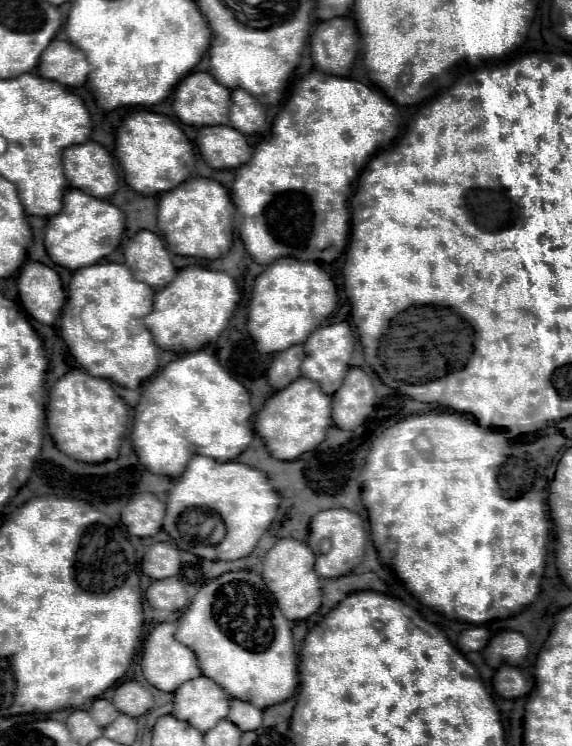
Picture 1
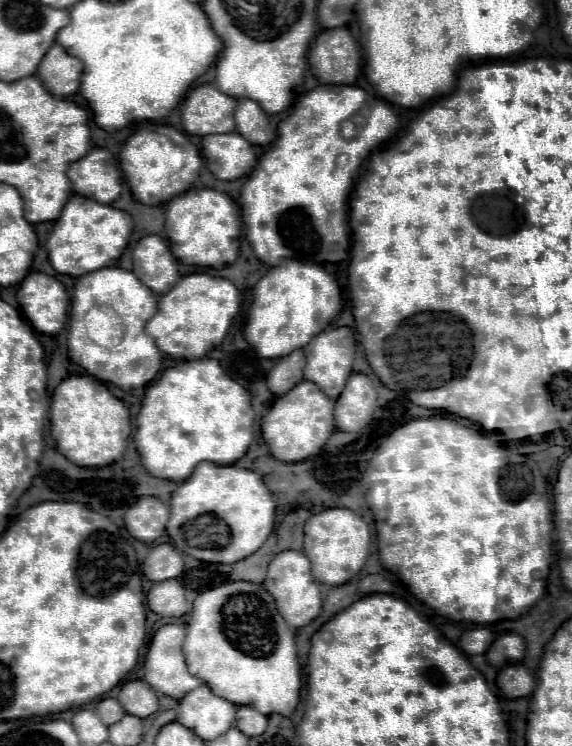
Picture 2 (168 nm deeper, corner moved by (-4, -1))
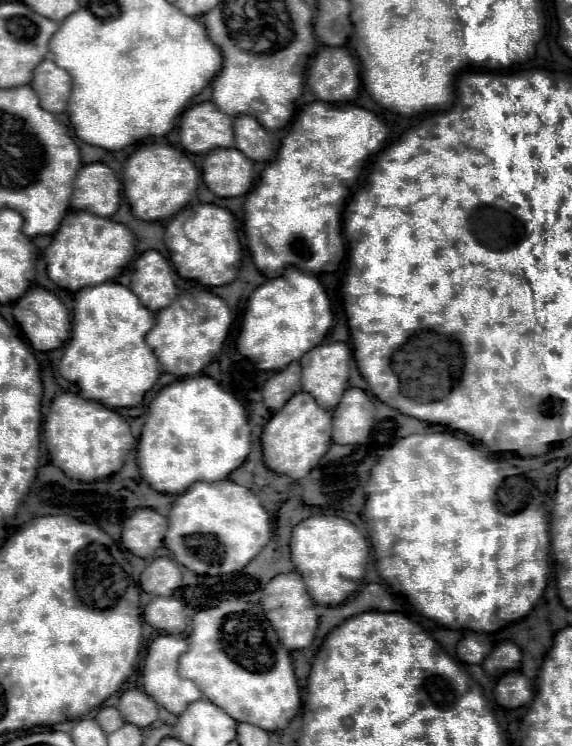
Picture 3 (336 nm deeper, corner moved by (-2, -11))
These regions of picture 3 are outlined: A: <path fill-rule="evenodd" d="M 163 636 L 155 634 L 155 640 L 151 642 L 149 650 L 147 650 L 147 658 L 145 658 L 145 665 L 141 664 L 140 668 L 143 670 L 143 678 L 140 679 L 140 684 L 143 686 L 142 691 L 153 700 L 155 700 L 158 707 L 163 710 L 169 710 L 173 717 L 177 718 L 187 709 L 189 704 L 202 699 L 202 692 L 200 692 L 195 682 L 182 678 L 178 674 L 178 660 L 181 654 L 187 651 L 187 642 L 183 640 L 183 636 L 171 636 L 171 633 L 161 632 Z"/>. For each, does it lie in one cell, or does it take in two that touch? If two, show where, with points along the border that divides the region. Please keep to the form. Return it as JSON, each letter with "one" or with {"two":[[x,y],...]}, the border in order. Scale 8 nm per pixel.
{"A":"one"}

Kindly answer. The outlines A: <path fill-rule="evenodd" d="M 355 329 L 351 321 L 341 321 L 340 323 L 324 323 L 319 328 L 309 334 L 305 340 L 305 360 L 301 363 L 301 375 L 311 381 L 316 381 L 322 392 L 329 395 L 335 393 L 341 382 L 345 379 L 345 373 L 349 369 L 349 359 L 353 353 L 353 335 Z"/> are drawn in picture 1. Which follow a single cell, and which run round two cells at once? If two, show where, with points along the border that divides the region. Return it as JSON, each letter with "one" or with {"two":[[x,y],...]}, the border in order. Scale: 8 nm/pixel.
{"A":"one"}

